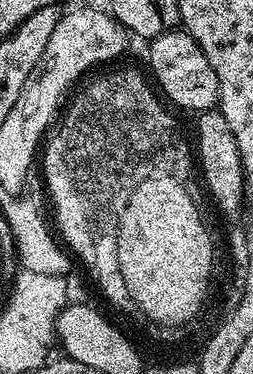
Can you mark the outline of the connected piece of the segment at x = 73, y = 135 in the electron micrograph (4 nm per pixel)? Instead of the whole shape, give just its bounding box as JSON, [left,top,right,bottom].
[40,71,176,312]

